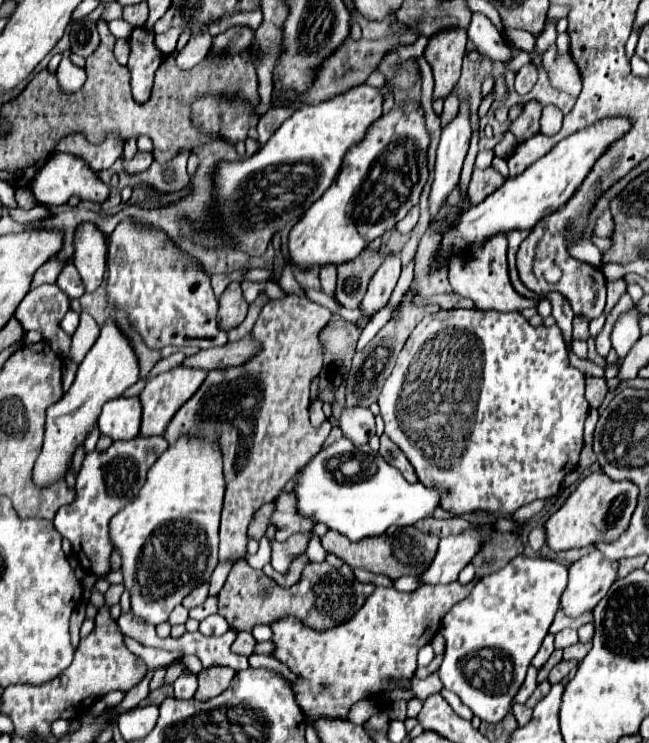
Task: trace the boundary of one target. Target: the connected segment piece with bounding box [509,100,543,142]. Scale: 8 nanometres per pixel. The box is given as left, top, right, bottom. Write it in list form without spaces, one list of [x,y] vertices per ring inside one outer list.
[[[531,100],[525,104],[525,110],[523,114],[511,122],[509,130],[517,136],[517,142],[523,142],[531,136],[535,136],[539,132],[539,118],[541,118],[541,104],[537,100]]]

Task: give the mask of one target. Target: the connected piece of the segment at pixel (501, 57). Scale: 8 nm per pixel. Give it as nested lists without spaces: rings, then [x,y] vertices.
[[[473,12],[473,16],[471,16],[469,40],[477,46],[477,50],[481,54],[489,56],[491,60],[499,60],[499,62],[511,60],[511,48],[507,46],[503,34],[481,12]]]

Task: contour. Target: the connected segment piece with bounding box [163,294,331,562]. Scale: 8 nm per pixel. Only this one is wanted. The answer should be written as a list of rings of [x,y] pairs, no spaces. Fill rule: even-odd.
[[[289,294],[281,300],[271,300],[263,306],[259,320],[255,322],[251,336],[261,344],[261,350],[245,364],[241,366],[229,366],[229,368],[217,368],[207,372],[205,382],[201,388],[179,408],[179,412],[173,416],[165,430],[165,440],[173,444],[179,440],[179,436],[195,436],[207,442],[215,442],[221,448],[223,454],[223,474],[225,474],[225,500],[223,500],[223,512],[221,512],[221,542],[219,542],[219,562],[227,560],[239,560],[247,552],[247,526],[253,518],[253,514],[267,502],[273,502],[285,484],[317,454],[325,442],[325,438],[331,432],[331,422],[323,422],[319,428],[313,428],[309,424],[309,384],[311,378],[319,374],[321,370],[321,344],[319,344],[319,332],[327,324],[331,312],[307,298],[299,298],[295,294]],[[271,412],[283,412],[283,434],[281,436],[269,436],[269,424],[271,424]]]

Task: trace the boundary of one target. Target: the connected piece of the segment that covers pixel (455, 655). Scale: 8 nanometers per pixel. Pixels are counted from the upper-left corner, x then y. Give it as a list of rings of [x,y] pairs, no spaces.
[[[519,554],[505,568],[477,582],[473,592],[441,620],[441,634],[447,646],[439,678],[481,720],[499,724],[511,710],[531,658],[537,654],[559,610],[559,596],[565,586],[567,568],[561,562]]]

